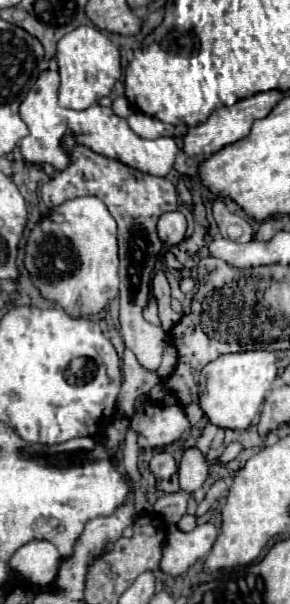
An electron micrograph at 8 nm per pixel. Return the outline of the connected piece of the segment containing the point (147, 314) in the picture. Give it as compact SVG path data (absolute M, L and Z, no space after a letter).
M151 294L151 298L149 298L147 308L143 310L143 318L145 318L147 322L151 322L151 324L161 324L161 322L159 322L159 314L157 314L157 300L155 300L153 294Z

